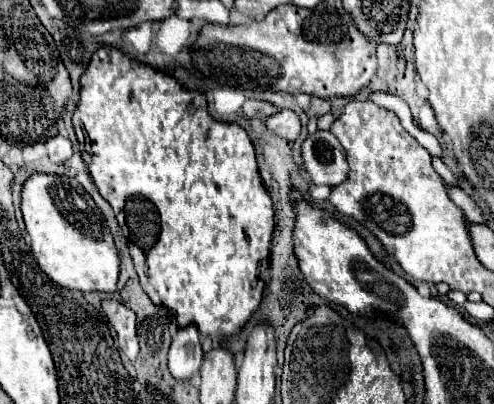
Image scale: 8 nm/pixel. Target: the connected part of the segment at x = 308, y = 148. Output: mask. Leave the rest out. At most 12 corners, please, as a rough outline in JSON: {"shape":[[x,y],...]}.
{"shape":[[317,130],[301,146],[315,186],[337,186],[349,174],[345,150]]}

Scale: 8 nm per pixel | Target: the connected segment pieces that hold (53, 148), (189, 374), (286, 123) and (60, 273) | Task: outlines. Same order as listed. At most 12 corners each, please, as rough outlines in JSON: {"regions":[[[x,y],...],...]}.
{"regions":[[[63,136],[47,142],[49,160],[63,164],[71,158],[71,142]],[[195,326],[181,328],[169,350],[169,372],[191,380],[201,364]],[[279,110],[265,120],[269,134],[293,142],[301,132],[293,110]],[[75,178],[21,190],[31,252],[59,286],[115,292],[119,258]]]}

